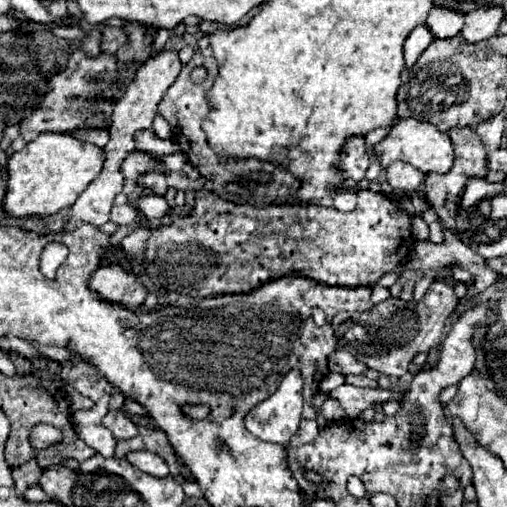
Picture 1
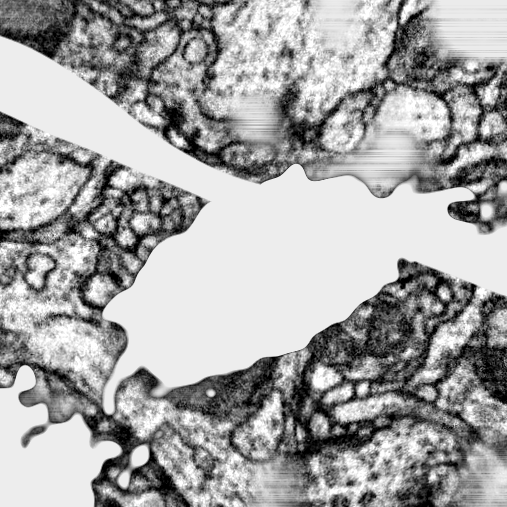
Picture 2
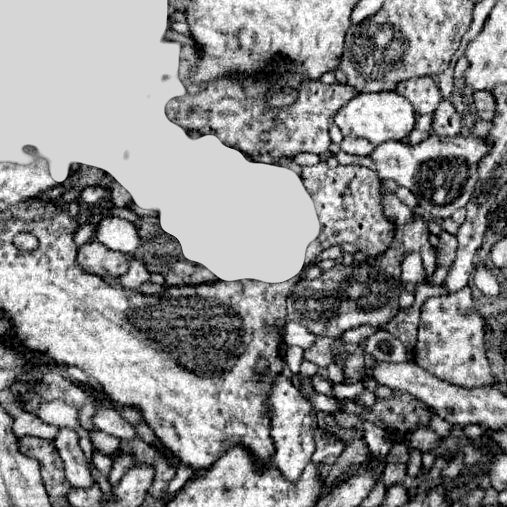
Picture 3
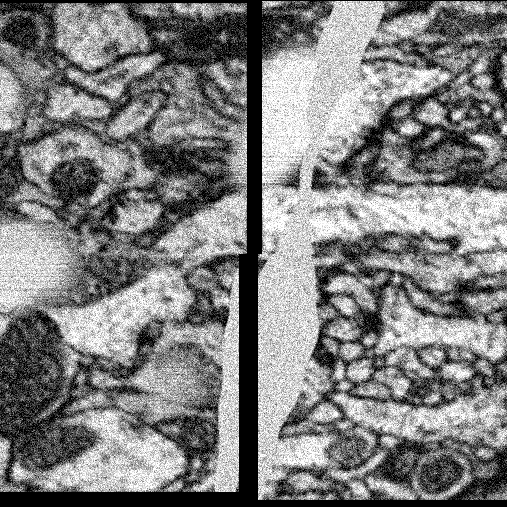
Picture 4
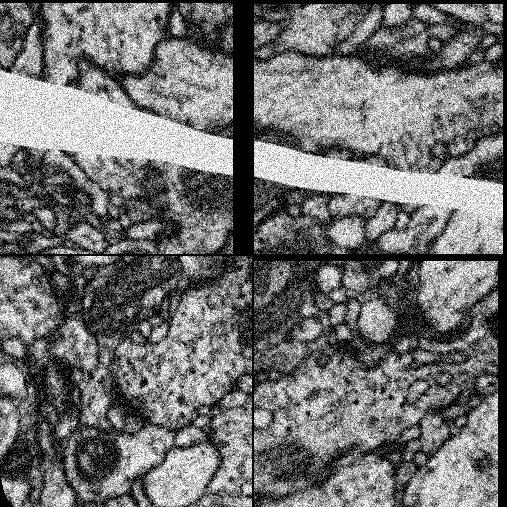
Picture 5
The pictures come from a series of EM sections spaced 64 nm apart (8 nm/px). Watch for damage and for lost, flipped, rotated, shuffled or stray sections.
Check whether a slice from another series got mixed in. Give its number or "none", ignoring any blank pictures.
4

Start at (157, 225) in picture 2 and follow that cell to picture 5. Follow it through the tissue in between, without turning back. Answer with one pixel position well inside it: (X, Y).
(328, 278)

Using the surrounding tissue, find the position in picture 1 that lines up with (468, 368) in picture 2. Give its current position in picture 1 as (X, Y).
(482, 365)

